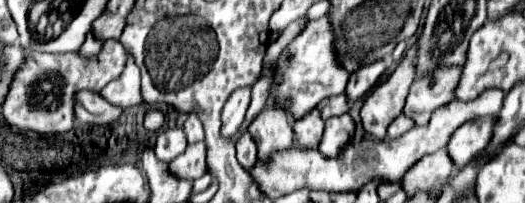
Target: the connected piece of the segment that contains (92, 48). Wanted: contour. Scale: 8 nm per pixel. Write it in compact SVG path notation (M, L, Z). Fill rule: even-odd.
M91 31L91 33L87 33L87 39L85 39L85 43L81 45L79 53L81 53L81 55L87 55L87 57L93 57L93 55L97 55L97 53L101 51L101 47L103 47L103 41L97 39L95 33Z

